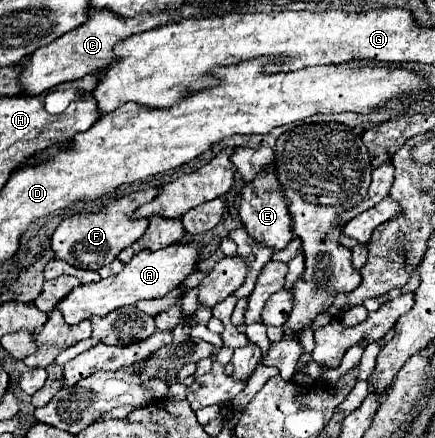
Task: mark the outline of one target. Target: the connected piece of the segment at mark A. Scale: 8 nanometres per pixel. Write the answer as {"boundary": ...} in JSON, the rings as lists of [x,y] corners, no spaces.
{"boundary":[[[180,242],[180,244],[160,248],[156,252],[142,250],[122,268],[122,272],[118,272],[106,280],[100,280],[96,284],[82,284],[80,288],[72,290],[56,308],[64,314],[64,320],[68,324],[78,324],[90,316],[106,316],[112,310],[136,304],[138,300],[162,298],[170,290],[178,288],[192,270],[196,270],[196,266],[200,262],[202,248],[204,246],[200,242],[188,242],[188,244]]]}

